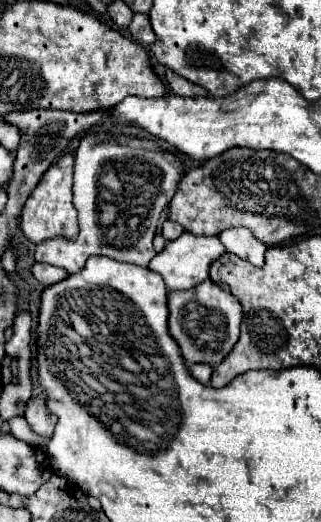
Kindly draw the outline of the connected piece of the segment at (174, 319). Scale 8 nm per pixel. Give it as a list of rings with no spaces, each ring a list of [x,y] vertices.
[[[205,280],[191,290],[169,292],[167,306],[169,306],[167,318],[169,334],[177,342],[181,356],[187,362],[217,366],[219,362],[223,362],[223,358],[231,352],[231,348],[239,340],[239,324],[243,318],[243,308],[229,290],[223,290],[211,280]]]

